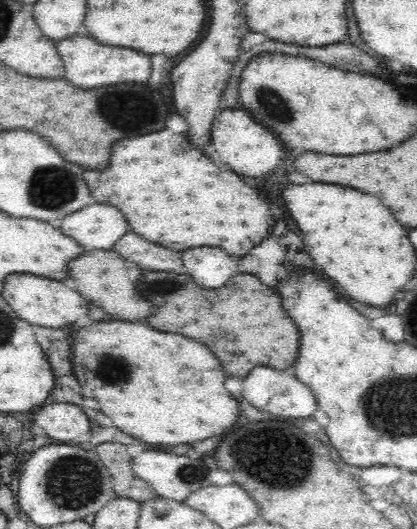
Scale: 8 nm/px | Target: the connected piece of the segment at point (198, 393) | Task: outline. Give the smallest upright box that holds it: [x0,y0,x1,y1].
[66,321,238,445]

